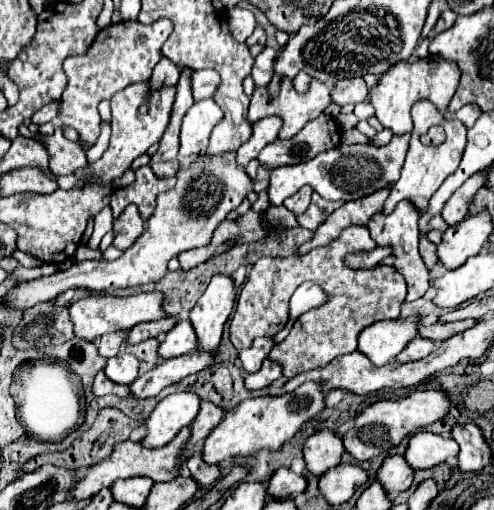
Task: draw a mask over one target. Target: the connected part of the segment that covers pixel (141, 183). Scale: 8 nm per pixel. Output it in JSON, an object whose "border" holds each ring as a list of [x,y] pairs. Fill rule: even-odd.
{"border":[[[140,166],[136,170],[136,180],[130,186],[114,190],[112,200],[110,200],[114,216],[118,216],[128,204],[136,204],[140,214],[142,214],[142,220],[148,220],[150,214],[154,212],[156,196],[160,192],[174,188],[174,184],[176,184],[176,178],[162,180],[154,174],[154,170],[150,166]]]}

